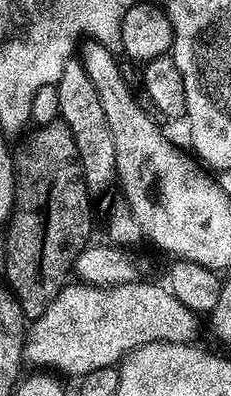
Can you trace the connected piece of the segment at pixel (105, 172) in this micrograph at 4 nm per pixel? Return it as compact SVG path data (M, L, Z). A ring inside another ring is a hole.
M79 58L66 61L66 69L62 69L62 77L54 85L56 91L56 107L60 110L59 118L68 126L74 137L76 154L84 170L84 182L89 188L100 187L108 178L115 176L116 154L114 153L114 133L106 122L106 112L102 109L102 101L90 73L84 68Z

